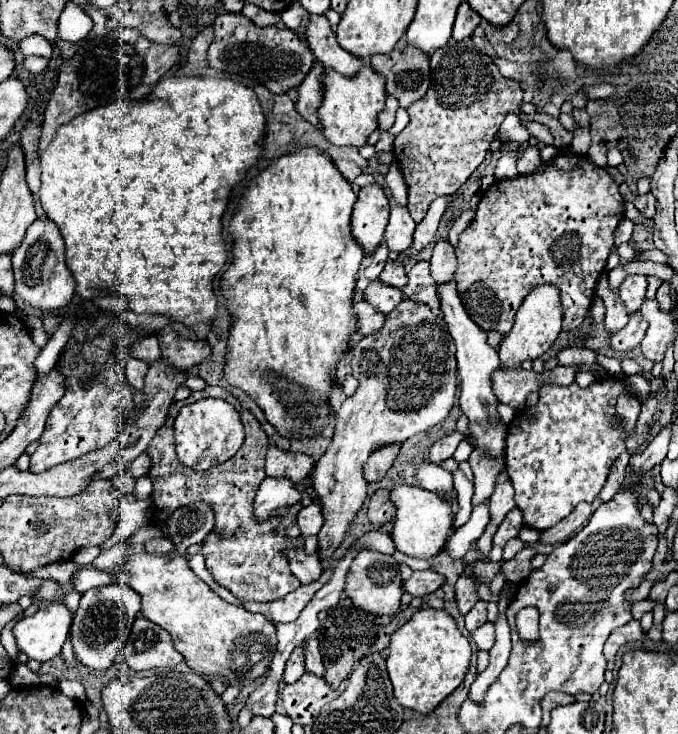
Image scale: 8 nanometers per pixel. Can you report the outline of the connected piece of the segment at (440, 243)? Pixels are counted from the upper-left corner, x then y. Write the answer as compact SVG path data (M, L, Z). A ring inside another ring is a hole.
M447 238L437 240L437 244L433 248L433 256L431 256L431 276L437 282L449 280L449 278L453 278L455 268L457 268L455 248L449 244Z

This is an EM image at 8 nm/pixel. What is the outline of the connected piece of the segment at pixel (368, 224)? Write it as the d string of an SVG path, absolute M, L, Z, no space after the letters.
M379 184L363 186L353 210L353 236L365 252L375 250L389 222L389 198Z

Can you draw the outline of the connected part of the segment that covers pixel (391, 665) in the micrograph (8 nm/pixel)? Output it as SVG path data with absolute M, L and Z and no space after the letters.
M423 608L407 624L393 632L387 656L387 674L393 684L395 700L415 712L431 712L465 678L471 662L469 640L459 632L457 622L447 610Z

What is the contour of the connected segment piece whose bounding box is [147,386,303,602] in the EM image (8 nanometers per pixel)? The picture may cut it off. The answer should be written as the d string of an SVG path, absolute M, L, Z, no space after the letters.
M207 386L203 392L195 392L187 400L175 402L171 406L169 418L167 418L165 426L161 426L161 428L173 428L173 412L179 412L185 404L191 404L191 402L197 402L197 400L209 398L209 396L229 400L239 410L247 436L245 436L245 442L239 448L239 452L229 462L217 464L205 472L195 472L187 466L181 466L181 462L177 460L173 436L159 438L159 430L157 430L155 438L151 440L151 444L147 448L147 452L151 454L149 478L153 480L153 494L151 494L153 520L155 520L155 526L163 526L165 518L169 518L169 514L173 510L185 506L185 502L203 500L203 502L209 502L209 506L213 504L215 528L213 528L213 534L209 534L209 538L205 538L201 554L207 558L207 570L213 574L215 582L219 586L231 590L231 594L237 596L239 600L257 600L257 602L281 600L289 592L293 592L301 586L301 582L289 570L287 558L283 558L283 554L279 552L285 542L295 542L295 544L301 542L303 544L303 538L291 540L285 536L285 528L295 524L295 512L301 508L301 504L297 502L291 508L291 514L287 514L287 516L269 518L265 522L255 522L253 498L255 498L259 484L265 478L263 466L265 466L265 454L269 450L269 440L267 440L267 434L263 432L261 424L257 422L257 418L229 394L231 392L221 386Z

